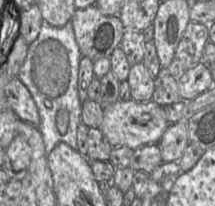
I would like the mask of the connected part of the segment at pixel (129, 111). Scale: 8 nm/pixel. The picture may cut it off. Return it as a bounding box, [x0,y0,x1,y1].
[99,99,169,150]

